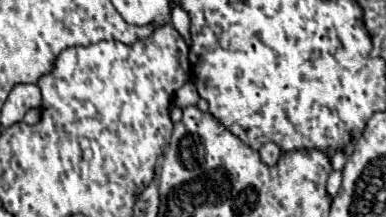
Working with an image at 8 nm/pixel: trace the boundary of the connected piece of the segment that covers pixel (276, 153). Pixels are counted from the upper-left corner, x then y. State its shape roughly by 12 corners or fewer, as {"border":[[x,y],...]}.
{"border":[[269,143],[259,149],[267,167],[277,165],[281,149]]}

